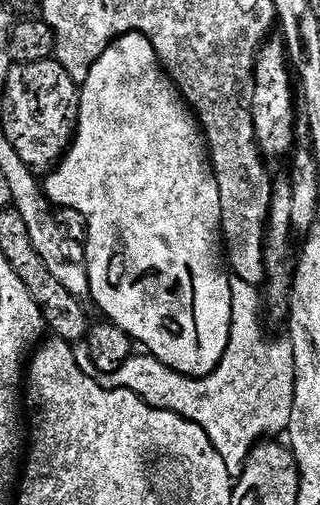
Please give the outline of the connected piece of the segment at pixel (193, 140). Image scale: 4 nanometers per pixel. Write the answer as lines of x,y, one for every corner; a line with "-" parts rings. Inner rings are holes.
129,32
122,35
101,53
79,92
79,126
75,128
75,140
67,154
59,160
54,171
45,179
45,194
56,208
68,207
71,211
83,215
87,222
87,251
85,262
91,286
90,298
104,311
106,318
116,323
130,335
136,344
144,343
146,350
160,359
166,367
172,367
182,375
201,379
211,375
221,361
231,336
231,281
232,276
225,266
225,251
221,246
223,222
221,221
221,189
217,189
217,177
211,167
211,157
207,150
207,138
195,117
195,112
187,106
175,82
163,70
153,45
144,35

